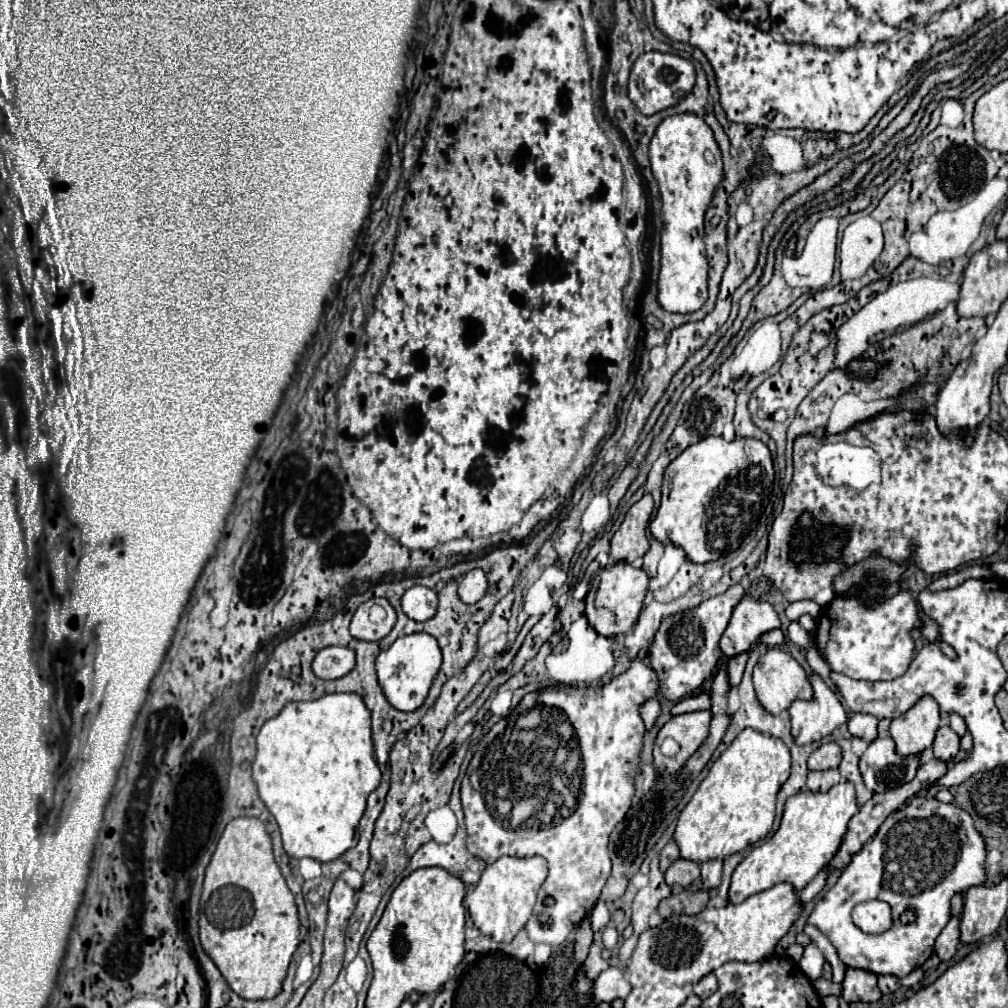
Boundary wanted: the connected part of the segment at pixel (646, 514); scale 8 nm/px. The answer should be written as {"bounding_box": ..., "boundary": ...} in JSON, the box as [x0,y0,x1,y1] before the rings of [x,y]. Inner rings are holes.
{"bounding_box":[610,494,654,564],"boundary":[[[644,494],[636,504],[628,508],[624,522],[620,524],[618,532],[614,532],[610,540],[610,556],[616,562],[626,560],[632,564],[648,552],[650,542],[646,536],[646,528],[648,528],[652,510],[654,510],[654,500],[648,494]]]}

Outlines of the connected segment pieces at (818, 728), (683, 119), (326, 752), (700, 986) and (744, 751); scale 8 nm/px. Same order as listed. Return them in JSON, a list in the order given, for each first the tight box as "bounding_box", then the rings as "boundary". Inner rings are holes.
[{"bounding_box":[788,672,848,744],"boundary":[[[810,672],[808,682],[814,688],[814,698],[794,700],[788,708],[792,718],[792,734],[798,744],[810,744],[832,734],[848,718],[838,696],[830,690],[820,674]]]},{"bounding_box":[650,114,722,314],"boundary":[[[676,114],[662,120],[650,142],[652,174],[662,196],[662,250],[658,274],[658,304],[666,312],[688,314],[696,312],[708,298],[706,274],[708,262],[704,242],[694,240],[692,232],[704,230],[704,214],[710,206],[716,184],[722,178],[722,156],[714,142],[710,126],[696,114]],[[710,152],[714,162],[708,164],[704,154]]]},{"bounding_box":[252,692,380,862],"boundary":[[[334,692],[334,694],[324,694],[318,700],[310,700],[310,702],[290,702],[282,708],[282,712],[270,720],[264,722],[260,734],[258,734],[258,752],[256,758],[252,762],[252,778],[258,786],[258,794],[260,800],[266,804],[266,808],[270,810],[270,814],[276,818],[278,826],[280,826],[280,834],[282,834],[282,842],[284,842],[284,850],[288,856],[292,858],[314,858],[318,862],[332,862],[338,856],[342,856],[346,850],[356,846],[356,828],[358,822],[366,810],[366,798],[368,794],[380,784],[380,768],[378,762],[372,756],[372,730],[370,730],[370,712],[366,710],[362,698],[358,694],[352,692]]]},{"bounding_box":[694,974,718,1000],"boundary":[[[708,974],[704,976],[700,982],[694,984],[694,994],[700,998],[700,1000],[706,1000],[708,996],[712,996],[712,992],[716,992],[718,984],[716,984],[716,976],[714,974]]]},{"bounding_box":[674,728,790,862],"boundary":[[[752,728],[742,730],[710,766],[708,776],[680,812],[674,832],[680,856],[704,862],[730,856],[762,840],[772,830],[776,794],[790,776],[790,762],[788,746],[782,740]]]}]

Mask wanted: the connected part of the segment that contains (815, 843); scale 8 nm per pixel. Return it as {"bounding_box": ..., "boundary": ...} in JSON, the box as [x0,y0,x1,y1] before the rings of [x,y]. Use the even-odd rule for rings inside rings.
{"bounding_box":[728,782,858,904],"boundary":[[[840,782],[828,792],[798,792],[790,796],[784,806],[784,816],[778,832],[770,842],[756,846],[734,870],[728,900],[732,904],[744,902],[748,896],[764,892],[778,882],[792,882],[796,890],[802,890],[818,870],[832,860],[840,850],[844,834],[848,832],[850,818],[858,812],[856,790],[852,782]]]}

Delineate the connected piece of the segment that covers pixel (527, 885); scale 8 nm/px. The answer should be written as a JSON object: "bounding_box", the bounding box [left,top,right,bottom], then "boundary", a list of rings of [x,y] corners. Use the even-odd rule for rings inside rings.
{"bounding_box":[466,856,548,942],"boundary":[[[502,856],[500,860],[490,864],[484,870],[480,882],[466,896],[466,904],[476,928],[484,936],[490,936],[496,942],[510,942],[532,916],[536,894],[542,882],[546,880],[546,874],[548,874],[546,860],[540,856],[528,856],[528,858]]]}

